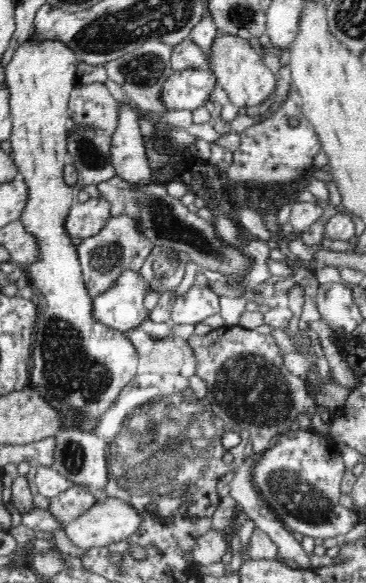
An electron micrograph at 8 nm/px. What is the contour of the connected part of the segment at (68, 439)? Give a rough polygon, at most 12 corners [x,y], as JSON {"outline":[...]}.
{"outline":[[67,426],[53,467],[73,484],[104,489],[107,442]]}

